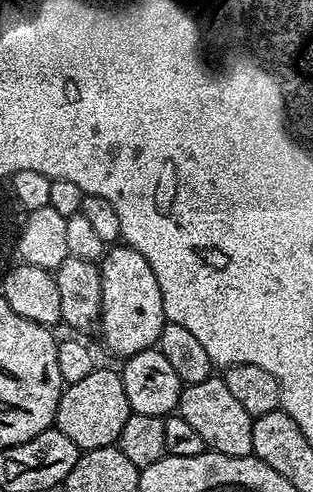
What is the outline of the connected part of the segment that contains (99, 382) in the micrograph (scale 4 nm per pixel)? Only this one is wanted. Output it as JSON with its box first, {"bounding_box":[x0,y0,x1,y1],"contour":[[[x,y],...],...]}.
{"bounding_box":[54,366,132,450],"contour":[[[97,366],[87,378],[67,385],[60,393],[54,426],[82,450],[111,448],[119,441],[122,426],[126,426],[126,418],[130,418],[132,414],[120,372],[117,369]]]}

